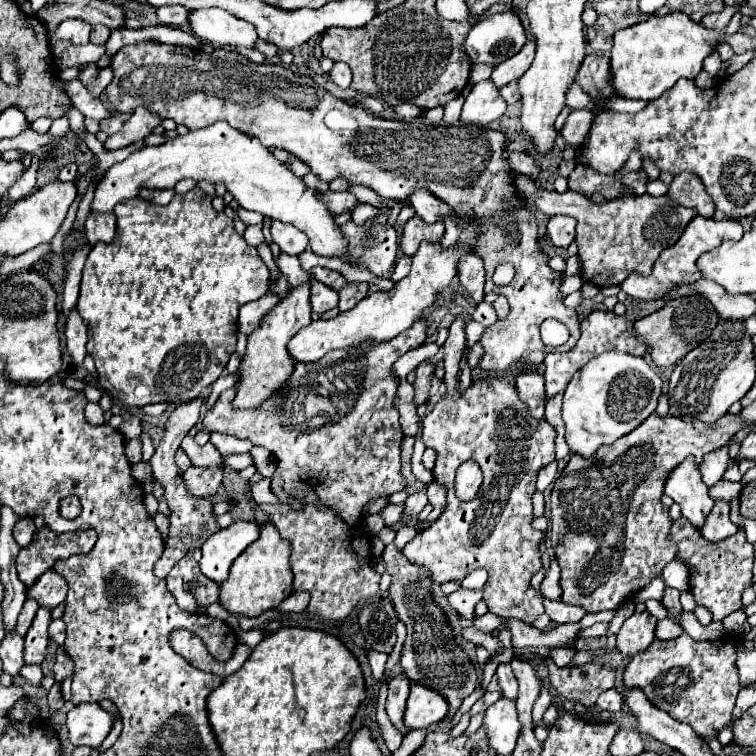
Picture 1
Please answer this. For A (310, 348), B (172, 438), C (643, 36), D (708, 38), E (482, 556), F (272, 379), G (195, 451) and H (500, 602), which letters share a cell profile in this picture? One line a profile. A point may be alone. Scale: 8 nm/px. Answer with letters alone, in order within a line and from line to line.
A
B
C D
E H
F
G

